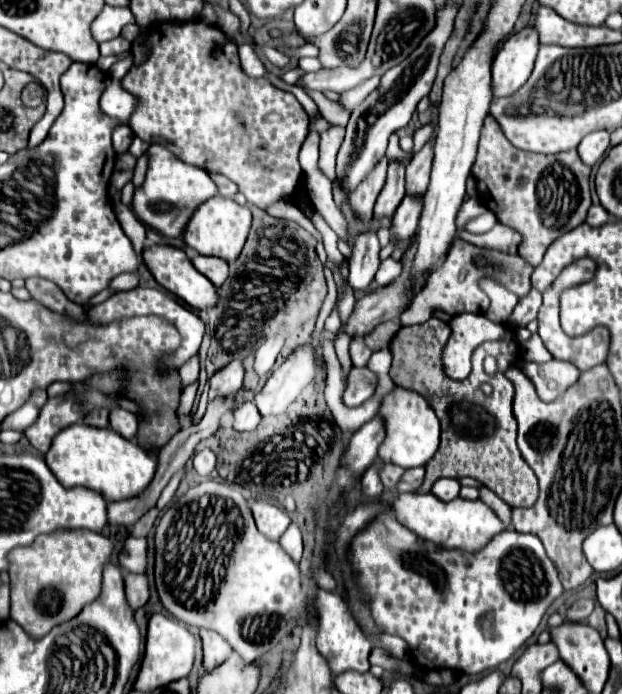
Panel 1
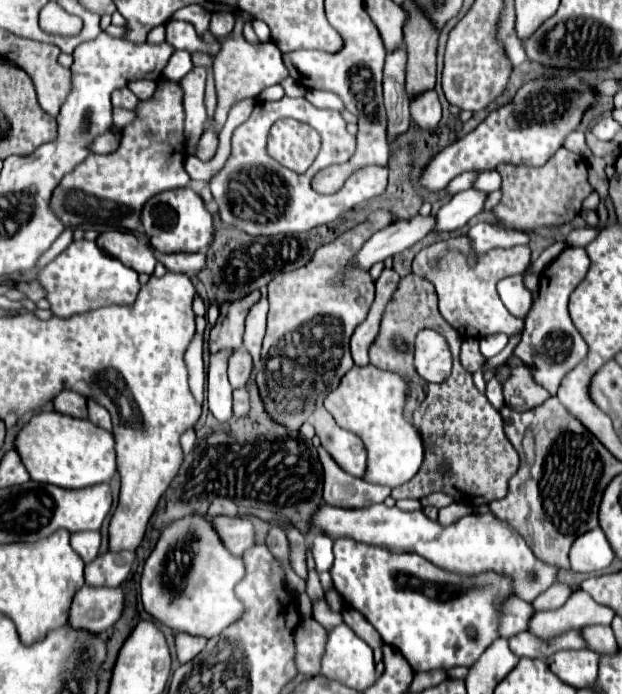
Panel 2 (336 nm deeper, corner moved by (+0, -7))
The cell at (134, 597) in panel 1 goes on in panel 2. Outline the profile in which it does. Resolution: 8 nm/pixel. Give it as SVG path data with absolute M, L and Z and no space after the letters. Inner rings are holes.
M80 587L72 599L68 613L70 627L102 633L122 615L124 593L120 587Z

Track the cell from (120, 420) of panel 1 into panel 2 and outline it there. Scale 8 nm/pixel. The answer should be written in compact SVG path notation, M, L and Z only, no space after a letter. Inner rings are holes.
M88 399L88 419L90 419L94 425L98 425L98 427L102 427L102 429L112 431L110 413L106 411L106 407L98 405L94 399Z

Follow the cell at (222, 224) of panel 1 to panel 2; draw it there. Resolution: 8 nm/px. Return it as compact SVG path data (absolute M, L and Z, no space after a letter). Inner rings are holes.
M180 187L180 191L164 191L160 195L154 195L152 199L148 199L148 205L144 205L140 221L144 233L150 239L150 245L158 253L194 253L206 249L214 233L212 215L206 211L204 201L192 187Z

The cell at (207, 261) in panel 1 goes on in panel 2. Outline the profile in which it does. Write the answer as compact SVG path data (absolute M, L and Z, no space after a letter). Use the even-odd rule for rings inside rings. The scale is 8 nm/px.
M198 251L196 255L158 255L158 261L168 269L168 271L194 271L198 273L204 267L204 253Z

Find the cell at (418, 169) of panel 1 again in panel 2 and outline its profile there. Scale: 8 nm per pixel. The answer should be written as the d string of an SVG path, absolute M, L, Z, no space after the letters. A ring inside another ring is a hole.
M430 89L430 91L424 91L424 93L416 95L416 97L412 97L412 101L410 101L410 115L412 115L412 119L420 127L426 127L426 129L436 127L440 117L442 117L440 101L438 101L436 91Z

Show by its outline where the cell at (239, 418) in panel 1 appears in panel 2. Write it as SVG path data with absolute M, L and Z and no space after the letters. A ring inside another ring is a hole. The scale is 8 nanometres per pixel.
M218 351L210 355L208 367L208 409L218 421L230 421L232 415L232 387L226 377L228 357L234 351Z

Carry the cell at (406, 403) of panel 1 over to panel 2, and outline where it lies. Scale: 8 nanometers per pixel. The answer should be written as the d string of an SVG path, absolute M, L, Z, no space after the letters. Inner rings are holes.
M372 365L352 367L340 381L338 389L334 389L324 407L336 423L356 433L368 451L368 471L362 479L368 479L376 485L386 485L390 489L400 487L412 479L424 459L424 447L420 441L420 433L404 419L404 401L406 401L406 383L400 375L376 369Z

